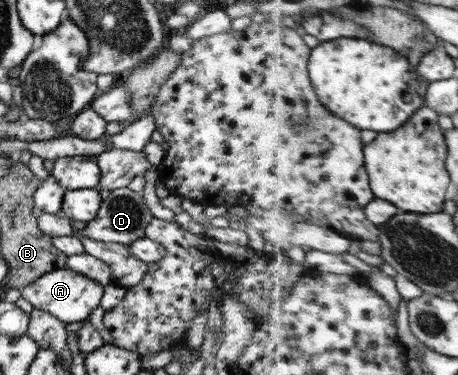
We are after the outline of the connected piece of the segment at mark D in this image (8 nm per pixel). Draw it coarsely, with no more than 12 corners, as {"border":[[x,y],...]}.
{"border":[[142,193],[103,194],[79,236],[130,244],[152,219]]}

